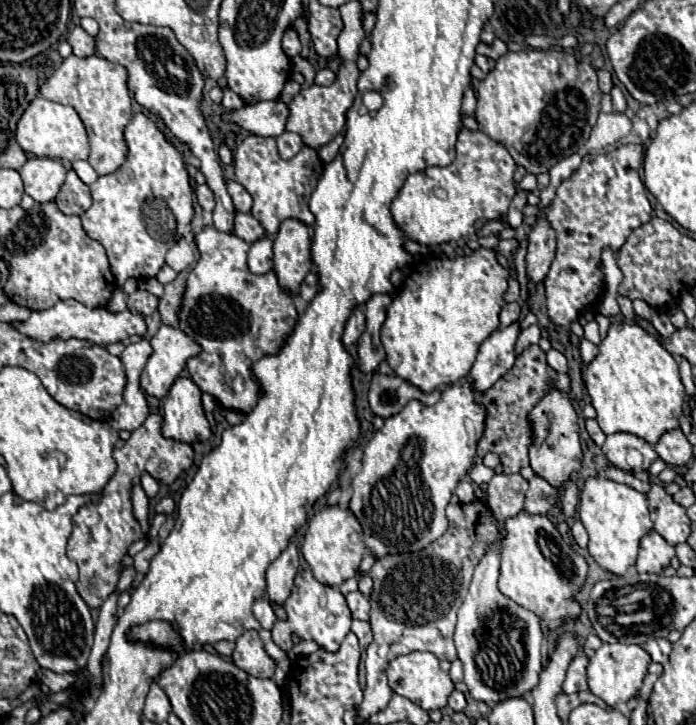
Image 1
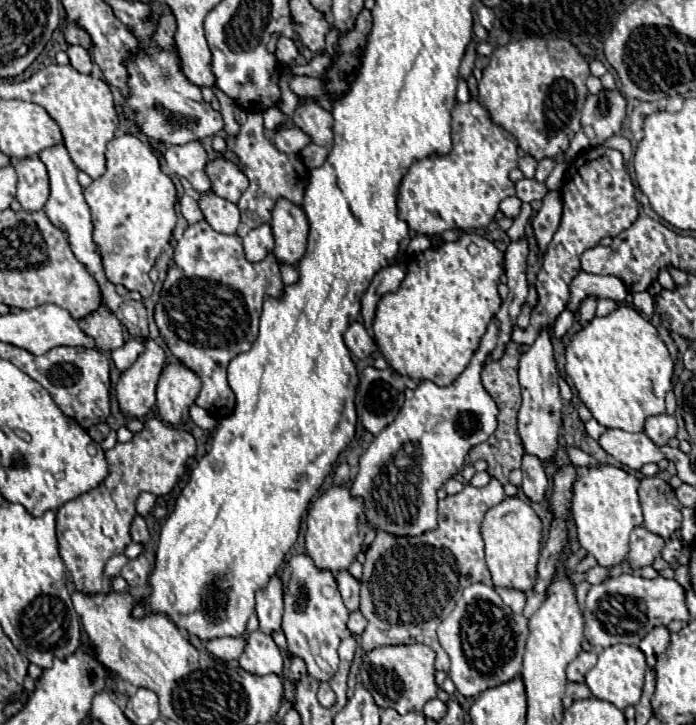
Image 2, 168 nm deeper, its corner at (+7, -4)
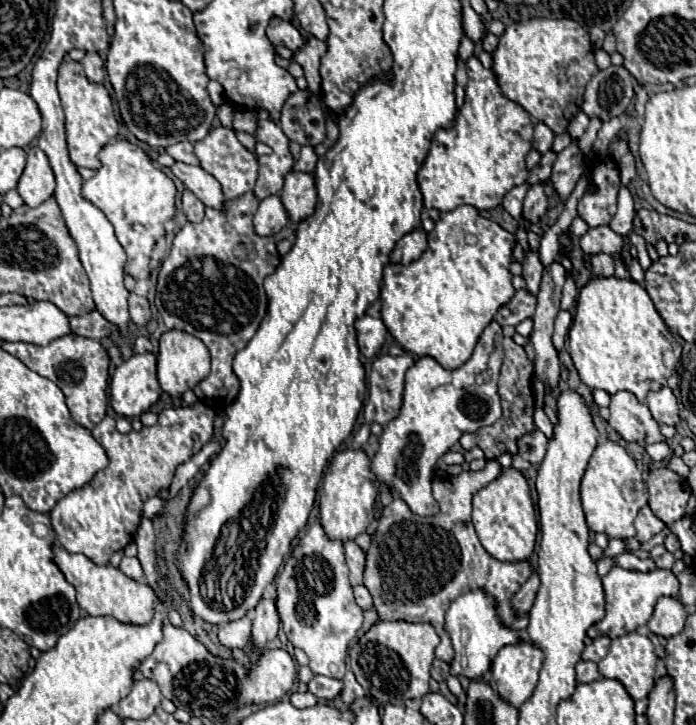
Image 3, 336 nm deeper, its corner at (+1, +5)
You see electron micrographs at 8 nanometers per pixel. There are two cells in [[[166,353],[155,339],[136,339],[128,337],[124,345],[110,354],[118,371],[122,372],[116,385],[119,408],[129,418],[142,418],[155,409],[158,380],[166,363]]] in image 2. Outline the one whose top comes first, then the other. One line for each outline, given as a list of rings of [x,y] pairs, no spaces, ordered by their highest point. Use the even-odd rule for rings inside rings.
[[[128,337],[122,347],[111,352],[110,360],[116,365],[118,371],[127,371],[136,359],[138,359],[139,355],[144,352],[144,349],[142,339]]]
[[[145,339],[144,352],[123,371],[116,385],[119,408],[129,418],[142,418],[155,409],[158,380],[166,363],[166,353],[155,339]]]

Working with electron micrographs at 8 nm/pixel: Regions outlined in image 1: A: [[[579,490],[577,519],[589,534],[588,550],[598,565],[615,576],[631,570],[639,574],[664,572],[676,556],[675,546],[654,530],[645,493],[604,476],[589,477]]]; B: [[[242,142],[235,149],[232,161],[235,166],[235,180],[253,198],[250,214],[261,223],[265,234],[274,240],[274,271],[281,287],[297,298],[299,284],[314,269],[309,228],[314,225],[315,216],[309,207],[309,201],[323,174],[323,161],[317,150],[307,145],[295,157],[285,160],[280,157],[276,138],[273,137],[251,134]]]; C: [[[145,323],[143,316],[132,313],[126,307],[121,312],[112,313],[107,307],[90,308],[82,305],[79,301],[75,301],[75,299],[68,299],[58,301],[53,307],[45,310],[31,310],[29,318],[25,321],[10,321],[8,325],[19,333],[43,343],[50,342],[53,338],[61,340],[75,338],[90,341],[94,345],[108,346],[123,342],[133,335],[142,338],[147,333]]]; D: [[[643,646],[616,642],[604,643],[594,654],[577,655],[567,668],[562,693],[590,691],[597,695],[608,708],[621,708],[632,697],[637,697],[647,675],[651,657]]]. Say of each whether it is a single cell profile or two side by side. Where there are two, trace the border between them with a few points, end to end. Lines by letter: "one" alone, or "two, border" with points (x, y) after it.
A: two, border (653, 530), (649, 530), (640, 539), (633, 569)
B: two, border (309, 226), (297, 218), (286, 218), (278, 226), (274, 239)
C: one
D: two, border (590, 655), (585, 669), (588, 689)

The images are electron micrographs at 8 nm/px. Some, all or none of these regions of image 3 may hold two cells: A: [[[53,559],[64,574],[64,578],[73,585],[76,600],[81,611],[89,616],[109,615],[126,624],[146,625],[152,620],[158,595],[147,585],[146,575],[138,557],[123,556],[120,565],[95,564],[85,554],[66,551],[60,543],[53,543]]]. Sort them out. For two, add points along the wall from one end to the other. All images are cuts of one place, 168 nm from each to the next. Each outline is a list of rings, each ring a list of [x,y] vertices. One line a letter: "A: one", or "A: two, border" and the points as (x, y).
A: two, border (116, 568), (126, 576), (140, 583), (146, 583)

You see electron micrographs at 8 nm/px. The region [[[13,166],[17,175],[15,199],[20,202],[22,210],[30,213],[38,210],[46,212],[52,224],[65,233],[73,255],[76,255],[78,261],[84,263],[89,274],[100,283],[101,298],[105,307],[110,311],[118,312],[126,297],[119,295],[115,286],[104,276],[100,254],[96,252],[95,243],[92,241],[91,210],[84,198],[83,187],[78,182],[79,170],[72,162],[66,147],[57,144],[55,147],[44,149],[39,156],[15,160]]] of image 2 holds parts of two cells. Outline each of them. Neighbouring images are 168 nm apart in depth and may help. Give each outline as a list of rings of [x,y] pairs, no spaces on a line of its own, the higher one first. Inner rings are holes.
[[[60,144],[44,149],[39,153],[39,158],[46,166],[50,185],[50,195],[48,202],[43,207],[43,211],[46,212],[52,224],[65,233],[73,255],[76,255],[78,261],[84,263],[89,274],[96,278],[96,282],[100,283],[101,298],[105,307],[108,307],[110,311],[118,312],[126,297],[119,295],[115,290],[115,286],[104,276],[100,254],[96,252],[95,243],[92,241],[91,210],[89,210],[88,203],[84,198],[83,187],[78,182],[77,172],[79,170],[72,162],[66,147]]]
[[[39,156],[26,157],[13,162],[17,175],[15,199],[22,210],[33,213],[43,210],[50,195],[49,175]]]

